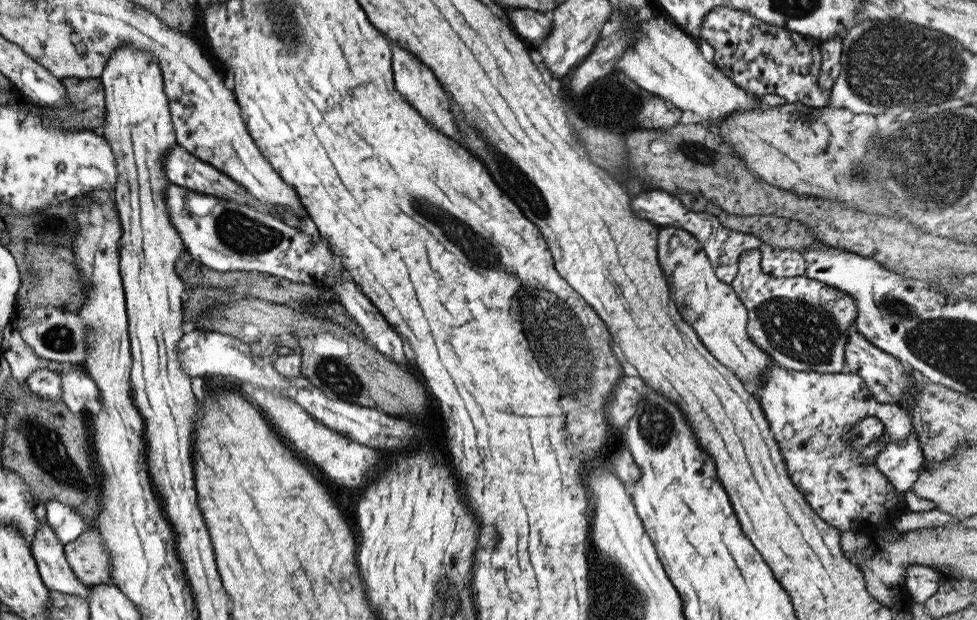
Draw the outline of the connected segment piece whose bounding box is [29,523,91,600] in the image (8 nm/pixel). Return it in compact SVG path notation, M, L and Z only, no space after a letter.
M42 523L37 528L29 545L42 583L48 590L78 595L87 600L91 593L90 585L76 579L68 564L64 545L48 523Z

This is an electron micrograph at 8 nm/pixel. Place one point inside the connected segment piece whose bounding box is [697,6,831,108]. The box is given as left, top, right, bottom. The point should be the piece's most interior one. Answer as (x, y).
(761, 58)

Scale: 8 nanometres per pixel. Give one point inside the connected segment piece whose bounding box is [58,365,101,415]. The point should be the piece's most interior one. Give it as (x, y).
(75, 384)

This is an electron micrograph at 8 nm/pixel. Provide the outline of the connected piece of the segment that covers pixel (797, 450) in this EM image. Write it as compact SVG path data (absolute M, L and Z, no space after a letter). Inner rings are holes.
M770 366L770 371L758 383L759 403L778 447L781 458L785 460L787 473L792 484L802 493L803 499L813 508L813 511L830 526L841 532L855 530L858 527L872 529L887 521L894 506L903 502L895 493L895 488L881 470L875 467L873 460L884 450L884 441L898 443L913 431L909 412L895 403L878 402L870 392L868 385L858 374L800 372ZM874 417L884 425L884 435L872 442L866 448L856 452L850 444L852 427L863 418Z

